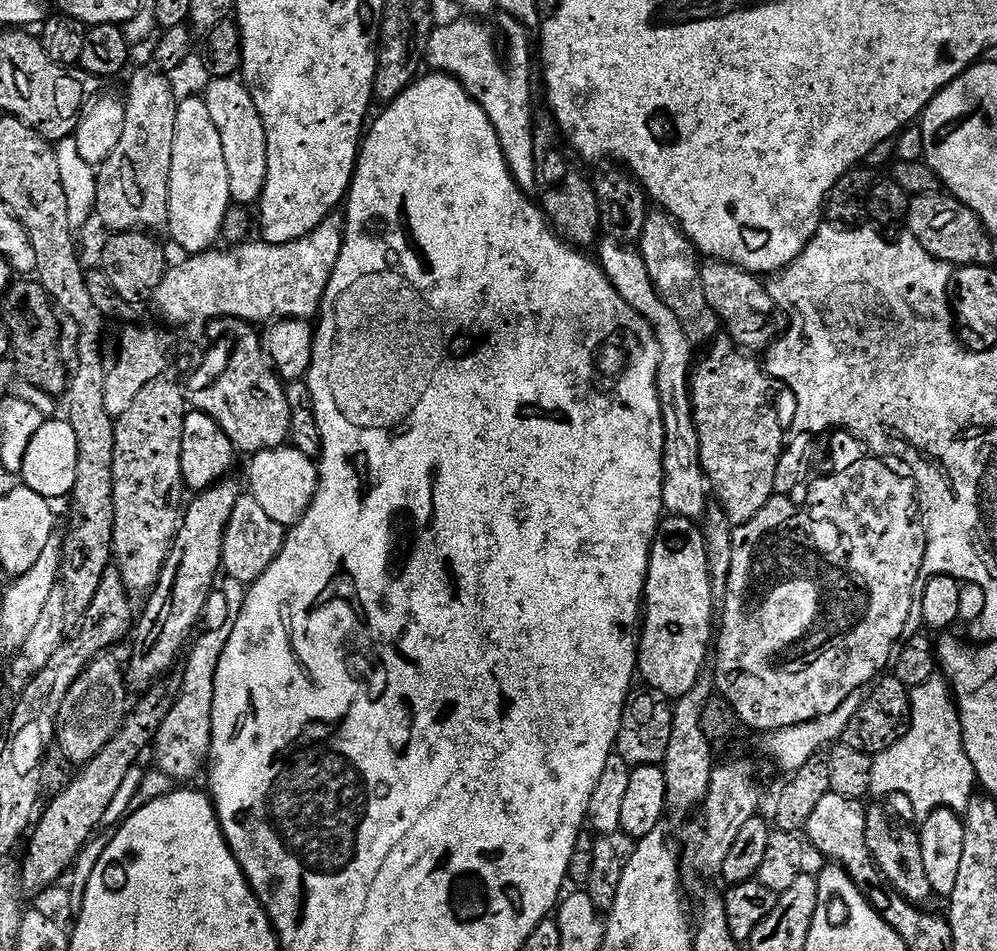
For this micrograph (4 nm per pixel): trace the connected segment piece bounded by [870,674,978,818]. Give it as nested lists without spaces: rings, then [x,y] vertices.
[[[943,675],[931,676],[922,686],[911,689],[912,719],[908,730],[890,750],[879,752],[870,770],[871,795],[892,796],[901,792],[920,818],[939,808],[963,814],[972,801],[978,781],[964,749],[960,711]]]

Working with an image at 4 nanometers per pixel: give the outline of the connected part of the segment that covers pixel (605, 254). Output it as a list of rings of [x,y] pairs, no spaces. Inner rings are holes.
[[[601,239],[598,244],[600,256],[598,263],[608,281],[618,290],[618,294],[631,306],[647,327],[651,328],[660,347],[660,361],[656,371],[656,389],[662,412],[662,430],[664,431],[664,485],[662,502],[668,516],[681,516],[687,520],[699,521],[710,503],[710,489],[704,478],[704,467],[700,464],[700,443],[698,430],[692,417],[692,394],[690,391],[690,373],[694,368],[692,360],[693,345],[684,334],[684,324],[658,298],[654,282],[650,282],[650,270],[642,262],[635,247],[619,240]]]

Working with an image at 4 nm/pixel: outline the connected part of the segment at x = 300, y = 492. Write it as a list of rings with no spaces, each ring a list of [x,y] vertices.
[[[285,446],[283,448],[267,448],[264,452],[255,453],[248,464],[247,491],[266,510],[269,518],[274,522],[291,526],[300,520],[300,516],[316,493],[318,479],[318,464],[313,457],[302,454],[297,448]]]

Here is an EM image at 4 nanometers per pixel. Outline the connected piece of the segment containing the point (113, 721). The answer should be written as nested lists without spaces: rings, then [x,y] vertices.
[[[108,654],[97,656],[76,679],[74,686],[70,686],[70,690],[66,694],[66,702],[62,702],[62,710],[56,719],[54,740],[63,748],[71,765],[83,766],[92,761],[101,752],[102,746],[106,746],[106,742],[110,742],[110,738],[114,738],[114,734],[124,727],[124,718],[130,711],[130,700],[128,704],[130,690],[126,685],[125,673],[122,671],[121,665],[119,668],[110,657],[111,655]]]

